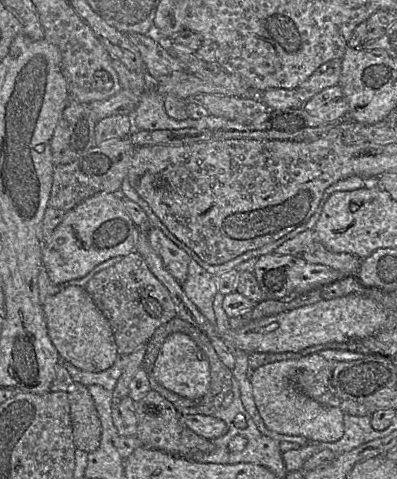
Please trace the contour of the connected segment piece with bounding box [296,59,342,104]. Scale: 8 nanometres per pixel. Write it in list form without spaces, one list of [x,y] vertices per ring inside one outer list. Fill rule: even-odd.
[[[333,59],[318,67],[296,89],[302,104],[325,88],[337,85],[341,75],[341,59]]]

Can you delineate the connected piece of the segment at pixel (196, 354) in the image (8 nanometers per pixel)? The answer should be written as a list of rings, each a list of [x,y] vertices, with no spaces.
[[[181,332],[172,333],[165,339],[153,364],[152,376],[166,389],[189,399],[203,397],[211,379],[206,355],[190,336]]]

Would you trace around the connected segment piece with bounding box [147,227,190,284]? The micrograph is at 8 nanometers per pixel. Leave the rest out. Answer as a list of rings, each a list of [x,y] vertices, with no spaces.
[[[151,227],[147,231],[150,246],[161,258],[166,270],[183,284],[187,277],[190,256],[173,243],[159,228]]]

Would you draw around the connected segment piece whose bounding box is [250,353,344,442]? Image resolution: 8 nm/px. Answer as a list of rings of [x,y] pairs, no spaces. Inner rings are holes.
[[[318,353],[299,359],[272,362],[254,370],[251,378],[253,398],[266,427],[274,432],[302,436],[310,441],[336,442],[344,434],[344,413],[335,407],[321,405],[299,391],[292,383],[293,375],[302,369],[320,369],[326,360]]]

